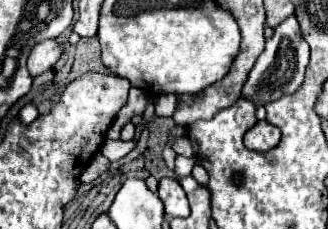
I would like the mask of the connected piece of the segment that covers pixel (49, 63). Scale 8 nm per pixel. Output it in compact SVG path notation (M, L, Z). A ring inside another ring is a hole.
M43 40L39 44L35 44L35 48L29 54L29 72L33 76L43 74L45 70L53 68L53 64L59 60L61 56L61 46L57 44L57 40Z

